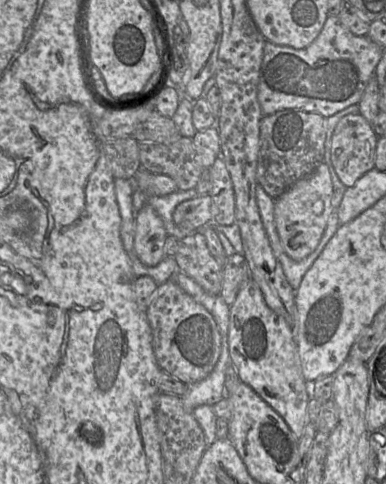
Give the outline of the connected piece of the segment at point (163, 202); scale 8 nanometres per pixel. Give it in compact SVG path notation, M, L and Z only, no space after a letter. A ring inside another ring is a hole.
M195 189L187 191L176 191L165 196L148 196L149 203L163 221L168 236L175 236L179 240L193 233L181 230L173 221L175 208L182 202L197 196Z

